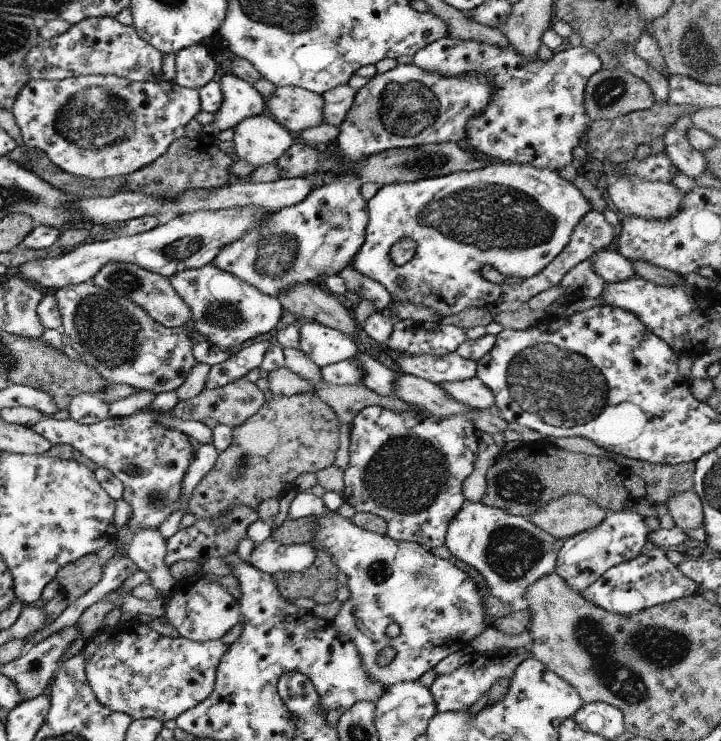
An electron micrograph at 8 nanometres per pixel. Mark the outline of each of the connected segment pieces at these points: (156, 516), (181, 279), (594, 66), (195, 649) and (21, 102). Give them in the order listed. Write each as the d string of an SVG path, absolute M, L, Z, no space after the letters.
M139 410L122 418L110 415L93 425L43 417L31 430L51 445L71 446L119 479L123 485L121 499L131 507L131 517L125 523L131 530L158 529L159 524L178 507L180 485L195 448L183 432L158 423L158 416L151 410Z
M212 263L197 269L186 269L167 278L171 289L190 313L190 329L203 336L214 348L229 350L246 340L267 334L281 316L282 307L275 297L262 294L253 285Z
M446 36L427 44L423 49L415 52L412 58L412 64L423 71L435 72L443 77L481 73L497 85L487 109L481 112L481 115L470 119L466 127L463 145L471 152L489 161L524 163L553 171L557 171L563 165L572 164L572 149L582 145L583 137L590 124L584 112L583 92L589 76L602 69L599 58L587 48L582 45L567 48L563 52L557 52L546 62L539 61L537 56L533 61L525 61L510 46L507 49L499 49L476 41L461 41Z
M134 619L103 627L85 641L84 674L95 699L109 710L133 719L175 720L213 691L215 672L228 646L221 639L203 643L169 639Z
M84 75L70 77L59 81L49 79L29 80L21 88L12 105L12 116L15 125L20 130L22 145L43 152L48 160L60 171L67 172L72 176L84 177L87 179L113 179L115 177L125 177L134 171L140 170L154 162L159 156L162 156L167 148L178 139L184 136L185 125L200 112L200 101L197 90L188 87L181 87L174 84L173 81L165 82L159 77L151 81L129 81L114 75Z

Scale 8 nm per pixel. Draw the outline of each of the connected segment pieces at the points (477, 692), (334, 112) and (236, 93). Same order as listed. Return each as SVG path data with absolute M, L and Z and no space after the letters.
M501 648L489 653L477 653L473 655L471 662L460 665L452 672L435 676L428 690L432 695L436 712L466 712L475 701L489 691L499 678L511 680L515 668L518 668L518 665L529 656L531 656L530 650L523 648L515 650Z
M340 85L321 95L324 103L322 107L323 123L339 127L351 109L355 92L348 85Z
M225 74L218 81L222 104L213 114L214 122L203 127L203 133L216 136L219 131L233 129L241 120L265 112L265 100L245 81Z

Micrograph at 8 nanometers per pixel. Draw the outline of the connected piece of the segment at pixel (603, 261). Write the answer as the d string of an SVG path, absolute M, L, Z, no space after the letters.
M614 245L594 253L589 260L593 271L607 284L627 281L636 276L632 262L623 259L615 251Z

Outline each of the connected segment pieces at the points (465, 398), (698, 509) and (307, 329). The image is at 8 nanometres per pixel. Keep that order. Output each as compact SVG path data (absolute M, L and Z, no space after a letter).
M472 377L461 381L442 383L439 386L455 401L477 411L488 410L494 405L492 393L483 385L483 382L479 381L479 378Z
M692 491L668 496L665 506L675 526L683 531L702 527L702 505Z
M317 322L303 324L298 330L298 350L303 352L319 369L329 364L345 361L356 356L360 347L355 346L353 339L344 333L322 326Z

